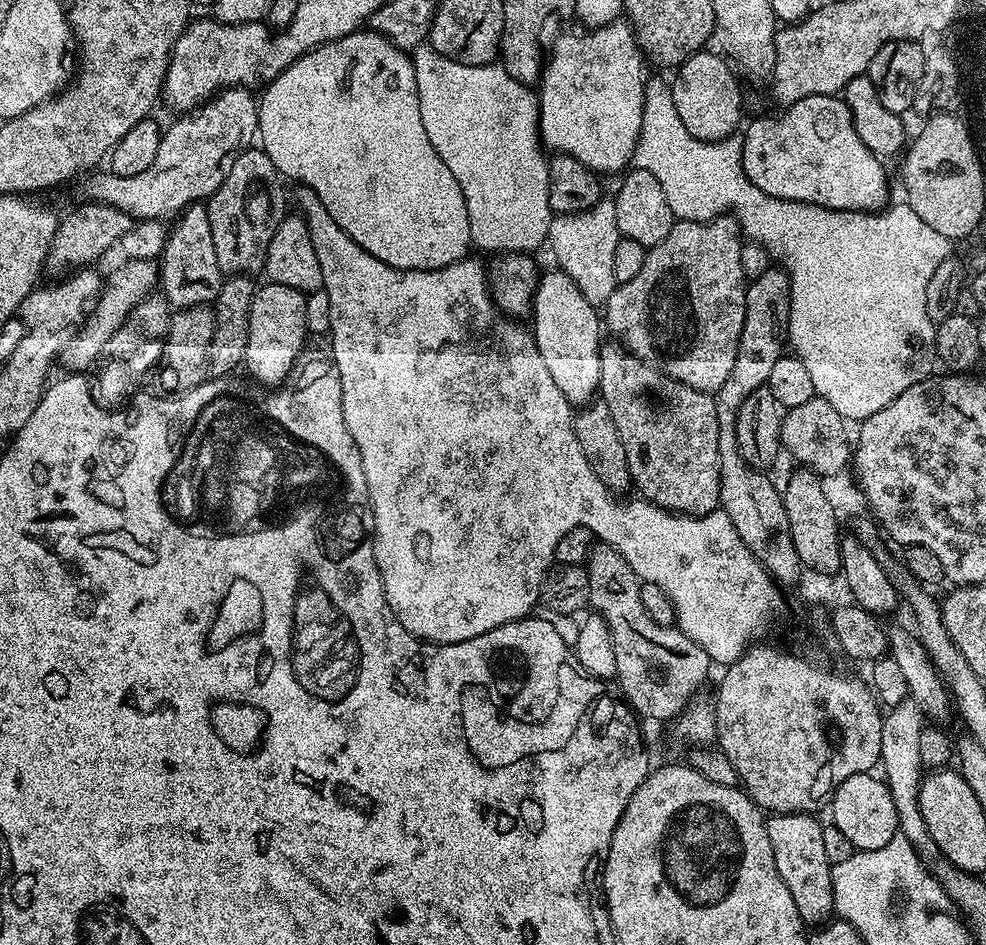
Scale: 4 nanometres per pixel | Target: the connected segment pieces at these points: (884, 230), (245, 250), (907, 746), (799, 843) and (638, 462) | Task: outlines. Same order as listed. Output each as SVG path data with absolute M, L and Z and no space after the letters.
M649 79L645 83L642 130L640 131L640 141L636 143L636 152L632 156L632 164L642 170L650 170L650 174L654 174L654 178L658 178L658 182L662 185L662 191L666 193L666 202L670 202L670 210L676 220L715 220L721 214L733 212L740 224L741 233L751 243L762 244L765 250L772 255L773 261L783 265L792 278L792 305L788 319L788 340L791 351L799 356L802 362L806 362L806 370L810 370L810 379L814 381L814 390L819 399L830 402L830 406L834 406L834 410L838 410L838 414L844 417L845 421L863 422L866 418L870 418L870 414L878 414L878 410L890 406L890 402L894 402L894 398L898 398L898 394L902 394L910 386L914 386L933 375L932 364L937 363L936 324L930 318L930 314L926 314L926 288L930 286L930 278L938 270L941 262L949 259L950 241L948 237L938 234L938 230L928 226L904 202L896 205L893 203L887 210L880 210L875 214L865 214L858 211L838 212L834 208L823 208L801 200L774 198L770 194L758 190L758 186L754 186L754 182L750 182L750 178L746 178L740 153L741 147L741 137L736 134L725 140L715 141L699 140L694 137L689 130L686 130L686 126L682 124L682 120L678 116L678 111L675 110L669 81Z
M249 146L228 167L222 186L218 186L215 194L208 197L206 207L214 236L214 249L218 266L224 274L256 274L263 269L270 238L274 238L274 230L278 230L289 211L280 183L282 177L264 149Z
M911 698L889 709L883 717L880 768L884 770L882 776L896 806L899 831L915 845L917 851L927 854L928 851L933 851L934 845L919 806L920 786L924 777L919 745L920 734L926 722L920 707Z
M777 812L767 817L766 823L770 834L770 846L774 850L774 866L778 866L778 874L782 882L786 882L786 890L790 890L790 898L794 898L794 906L798 906L798 914L805 925L819 926L833 915L834 894L832 893L832 863L826 858L826 846L822 842L825 825L816 821L815 815L807 812Z
M619 343L600 345L599 395L604 405L612 411L614 426L622 434L622 446L626 446L626 462L630 462L630 474L635 491L651 504L686 516L704 516L717 511L720 502L720 451L718 450L718 410L716 398L711 392L694 390L665 376L659 368L647 360L639 360Z

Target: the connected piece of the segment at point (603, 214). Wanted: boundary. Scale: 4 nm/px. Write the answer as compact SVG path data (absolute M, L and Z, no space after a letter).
M602 198L592 208L584 212L561 213L555 215L552 222L546 228L546 242L551 246L552 252L558 262L557 267L565 272L579 289L582 296L595 309L601 309L608 303L610 294L616 289L616 279L614 278L614 253L617 242L622 238L617 228L617 208L613 199Z

